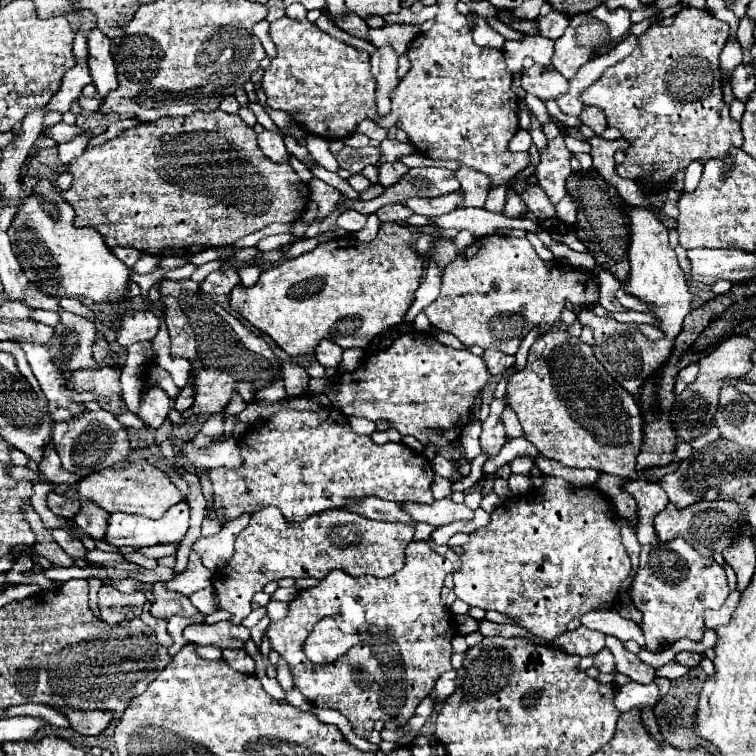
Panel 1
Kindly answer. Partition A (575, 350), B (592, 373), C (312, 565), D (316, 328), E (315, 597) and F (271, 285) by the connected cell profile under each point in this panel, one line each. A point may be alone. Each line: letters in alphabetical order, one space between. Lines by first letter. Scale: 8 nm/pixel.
A B
C
D F
E

